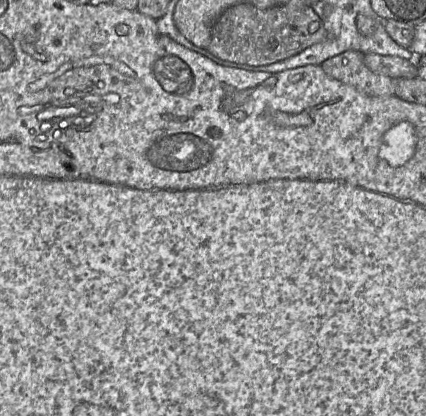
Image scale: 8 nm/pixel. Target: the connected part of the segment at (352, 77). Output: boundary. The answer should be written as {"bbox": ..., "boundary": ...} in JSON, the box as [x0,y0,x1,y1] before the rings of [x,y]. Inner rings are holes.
{"bbox":[320,50,398,96],"boundary":[[[347,50],[325,60],[320,66],[328,76],[367,96],[395,95],[395,81],[398,79],[371,71],[364,63],[364,55],[356,50]]]}

